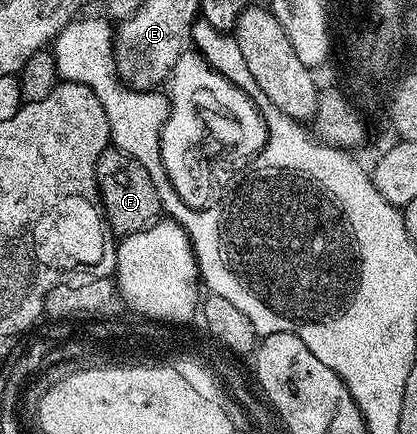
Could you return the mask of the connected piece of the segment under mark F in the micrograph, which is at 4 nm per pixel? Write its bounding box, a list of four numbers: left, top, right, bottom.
[96,148,161,235]

